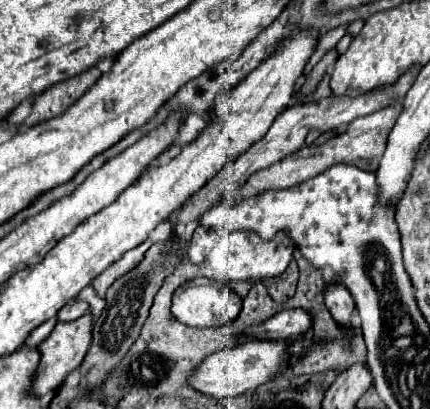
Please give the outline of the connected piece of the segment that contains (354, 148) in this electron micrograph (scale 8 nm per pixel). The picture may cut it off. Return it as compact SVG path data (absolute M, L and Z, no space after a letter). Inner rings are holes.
M400 102L390 104L390 106L378 110L378 112L370 114L370 116L356 118L354 122L348 124L348 130L344 134L336 134L330 140L326 140L324 144L302 146L292 156L286 156L282 162L272 164L270 168L250 176L250 180L242 188L238 188L228 200L248 198L248 196L254 196L254 194L270 190L270 188L290 188L292 184L298 184L298 182L302 182L302 180L306 180L310 176L316 176L318 172L324 172L326 168L330 168L334 164L340 164L340 162L358 166L358 168L368 170L368 172L376 172L378 164L380 164L380 158L382 158L382 152L386 150L386 140L388 140L390 128L394 128L394 120L398 120L400 110L402 110Z

